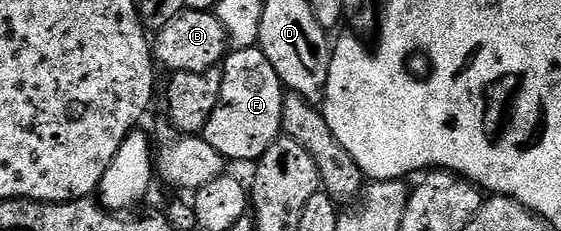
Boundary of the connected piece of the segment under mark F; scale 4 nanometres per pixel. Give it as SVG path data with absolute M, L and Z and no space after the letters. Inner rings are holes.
M258 46L231 51L220 69L223 76L221 96L202 137L227 161L256 162L283 133L286 89Z

